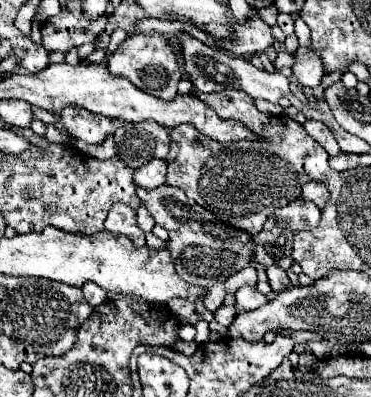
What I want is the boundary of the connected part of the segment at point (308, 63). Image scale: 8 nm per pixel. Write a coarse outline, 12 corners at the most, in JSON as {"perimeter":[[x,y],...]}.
{"perimeter":[[295,19],[299,49],[293,75],[315,89],[325,75],[321,59],[309,47],[309,27]]}

